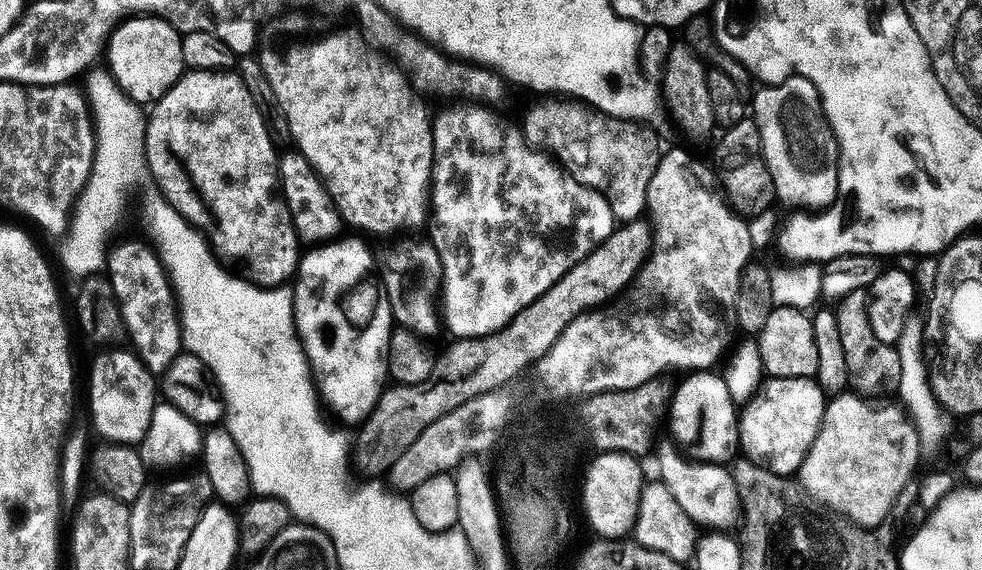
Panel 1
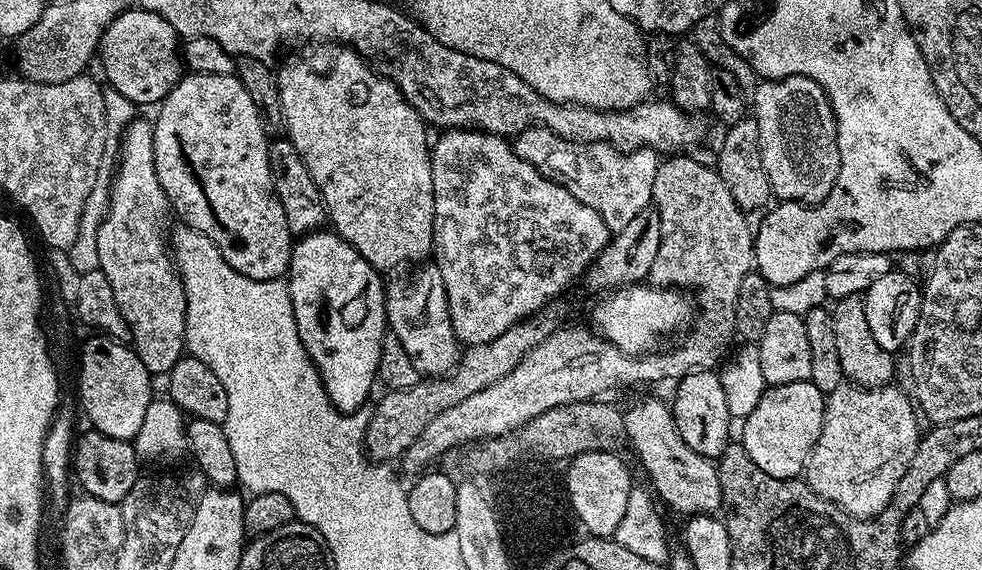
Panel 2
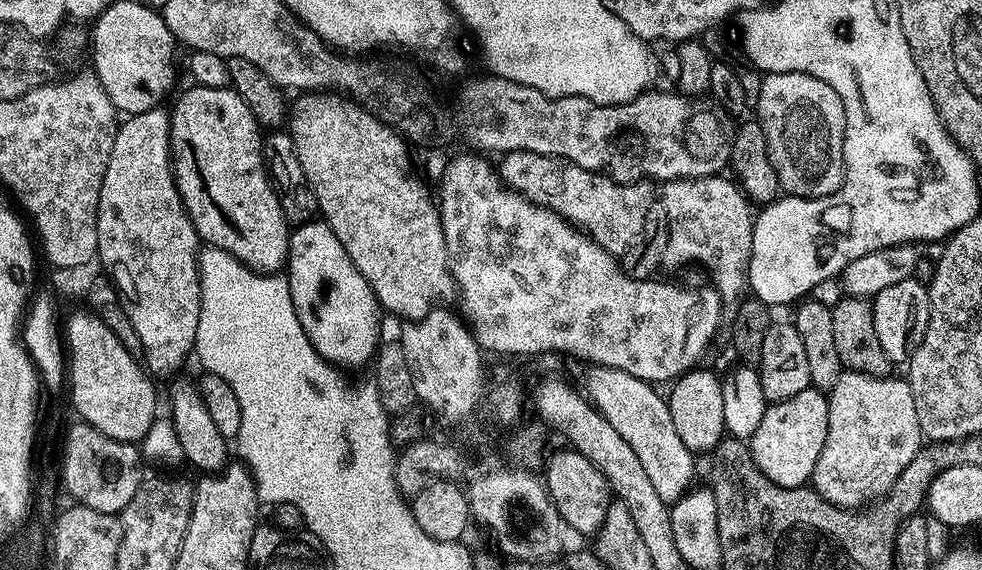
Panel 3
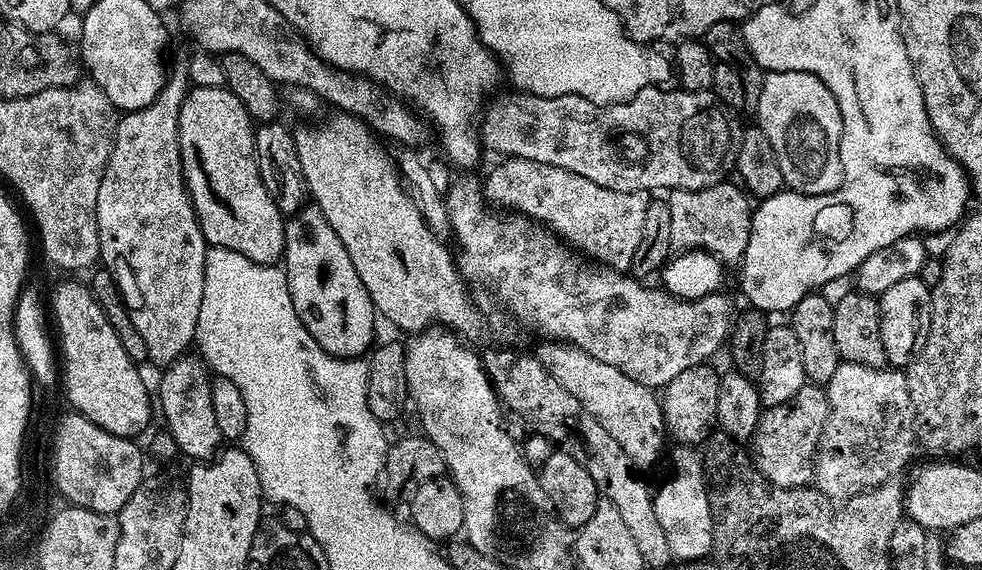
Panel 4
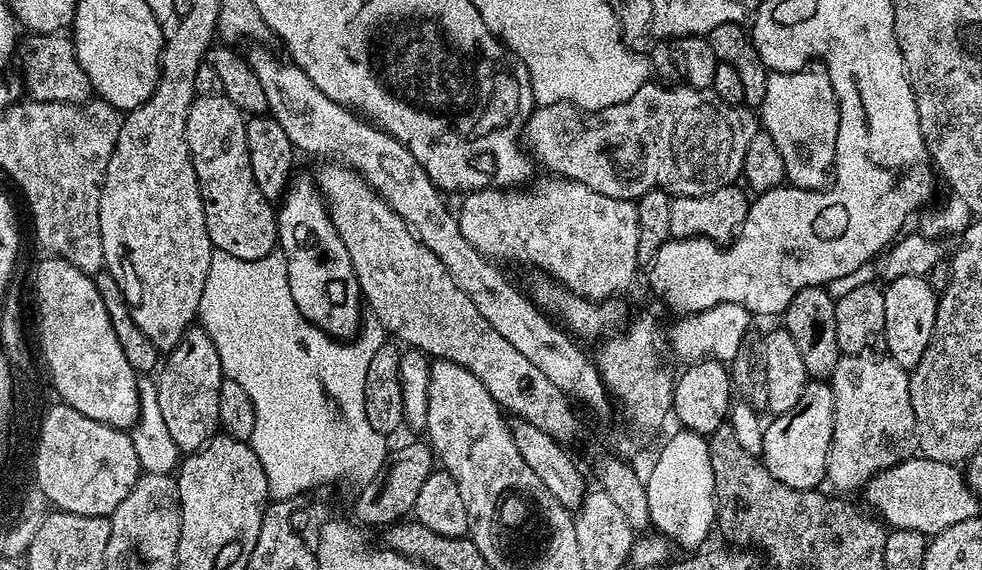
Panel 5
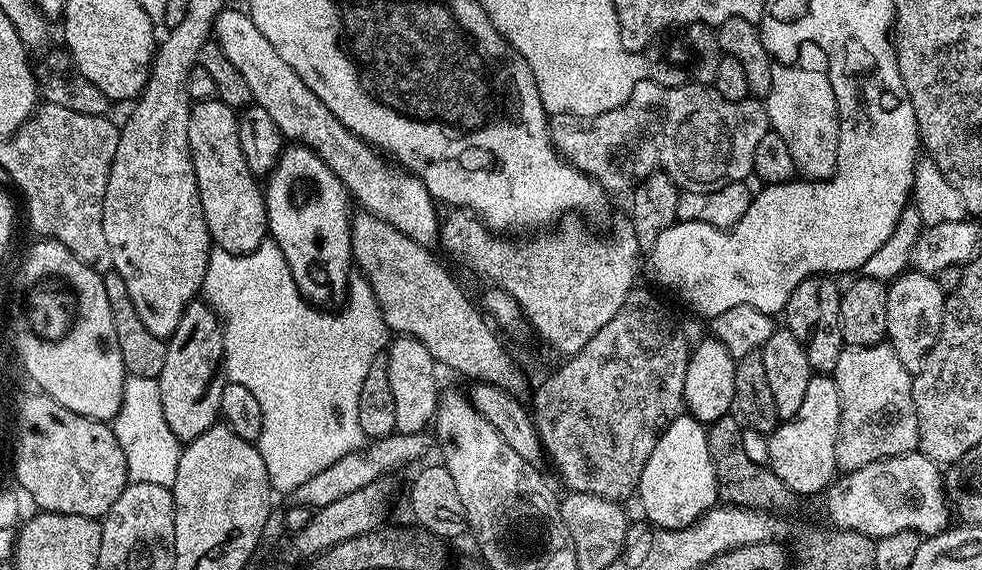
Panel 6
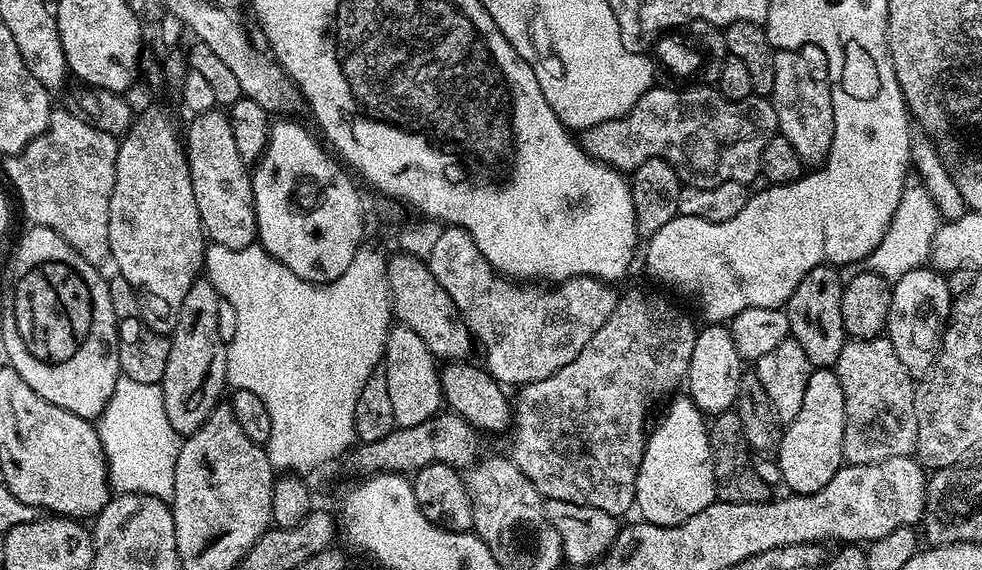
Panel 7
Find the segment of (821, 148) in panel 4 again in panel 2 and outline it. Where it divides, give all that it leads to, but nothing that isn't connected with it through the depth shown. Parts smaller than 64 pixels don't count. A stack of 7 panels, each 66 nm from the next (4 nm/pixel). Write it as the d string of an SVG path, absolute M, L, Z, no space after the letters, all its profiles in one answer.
M785 76L783 80L765 79L757 83L754 93L754 119L758 126L758 138L762 150L762 166L766 166L766 174L772 183L772 194L780 202L799 202L805 206L819 204L832 193L832 187L836 185L838 170L840 169L840 151L838 150L838 134L836 133L836 116L832 112L832 104L828 101L827 94L808 76Z

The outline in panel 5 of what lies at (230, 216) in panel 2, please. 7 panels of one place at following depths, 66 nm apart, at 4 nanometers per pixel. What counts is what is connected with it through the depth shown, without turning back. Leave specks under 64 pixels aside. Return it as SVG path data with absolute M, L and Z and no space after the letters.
M224 95L197 96L190 106L190 114L186 114L186 146L190 150L190 158L194 166L194 174L198 178L200 197L204 203L206 214L206 230L210 234L213 249L226 254L234 254L234 258L243 260L261 260L277 251L276 234L277 209L273 201L264 197L258 190L258 182L254 182L254 170L250 166L250 150L246 146L246 116L227 100Z

